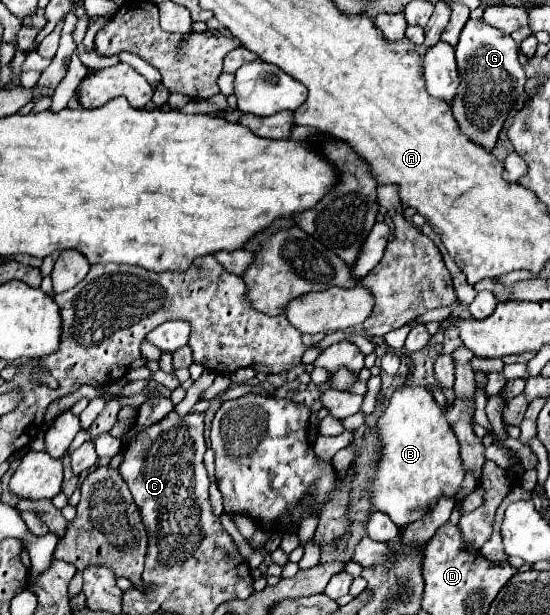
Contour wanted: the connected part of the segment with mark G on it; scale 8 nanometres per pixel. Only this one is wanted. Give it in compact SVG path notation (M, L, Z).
M467 20L455 50L457 68L461 74L461 82L451 104L455 122L471 142L485 150L491 150L527 82L525 70L519 62L519 46L509 34L485 24L483 20Z

